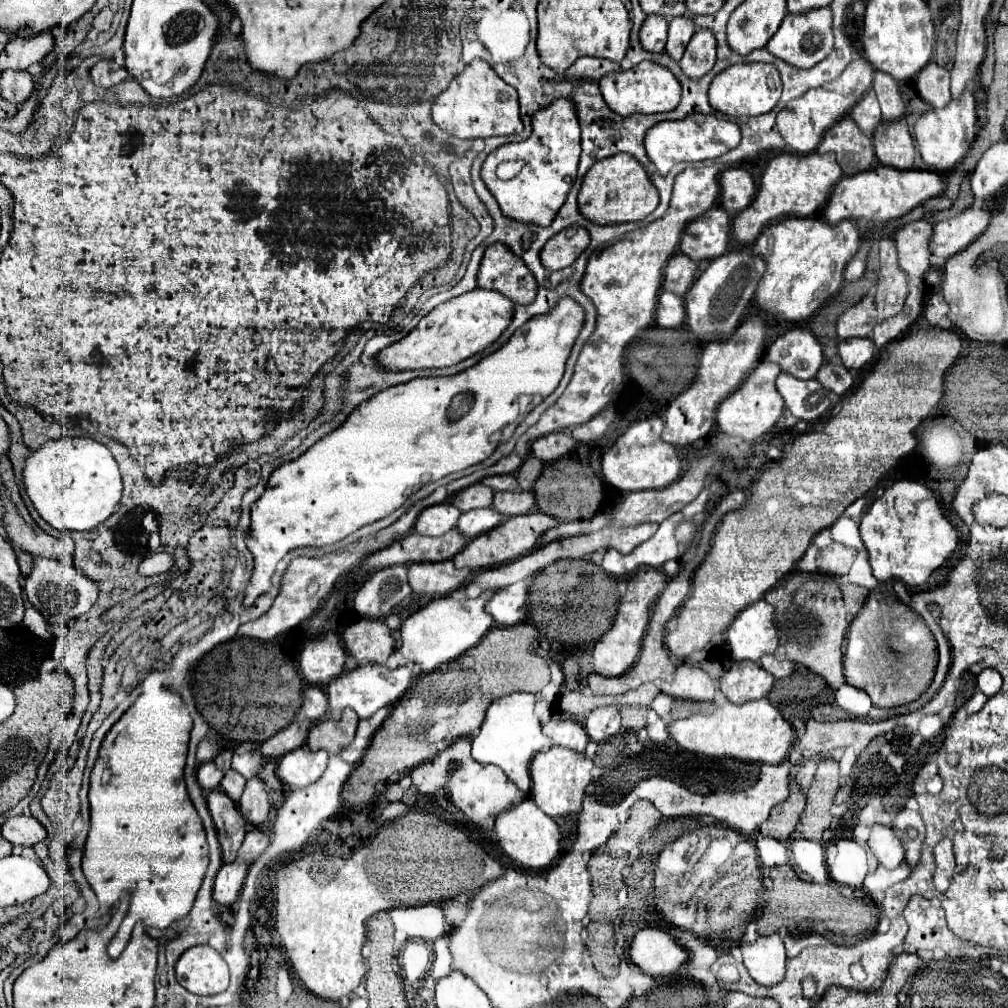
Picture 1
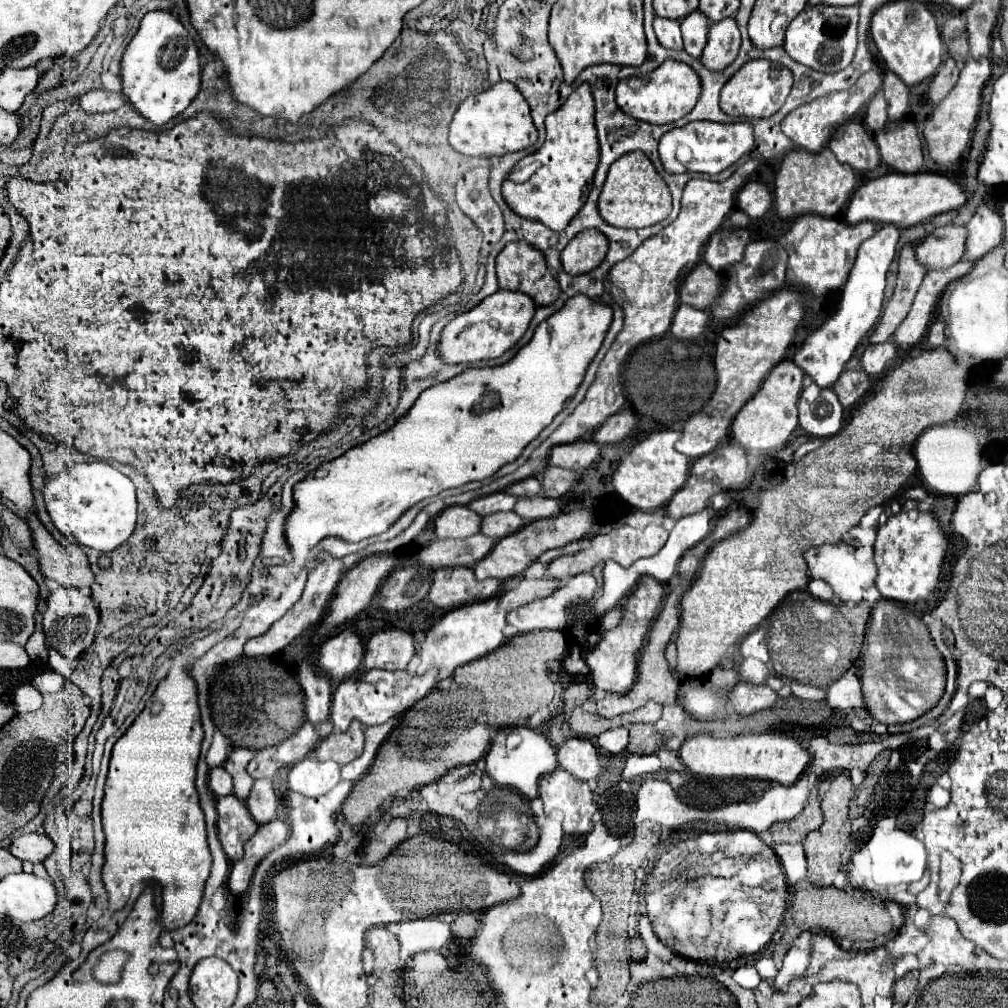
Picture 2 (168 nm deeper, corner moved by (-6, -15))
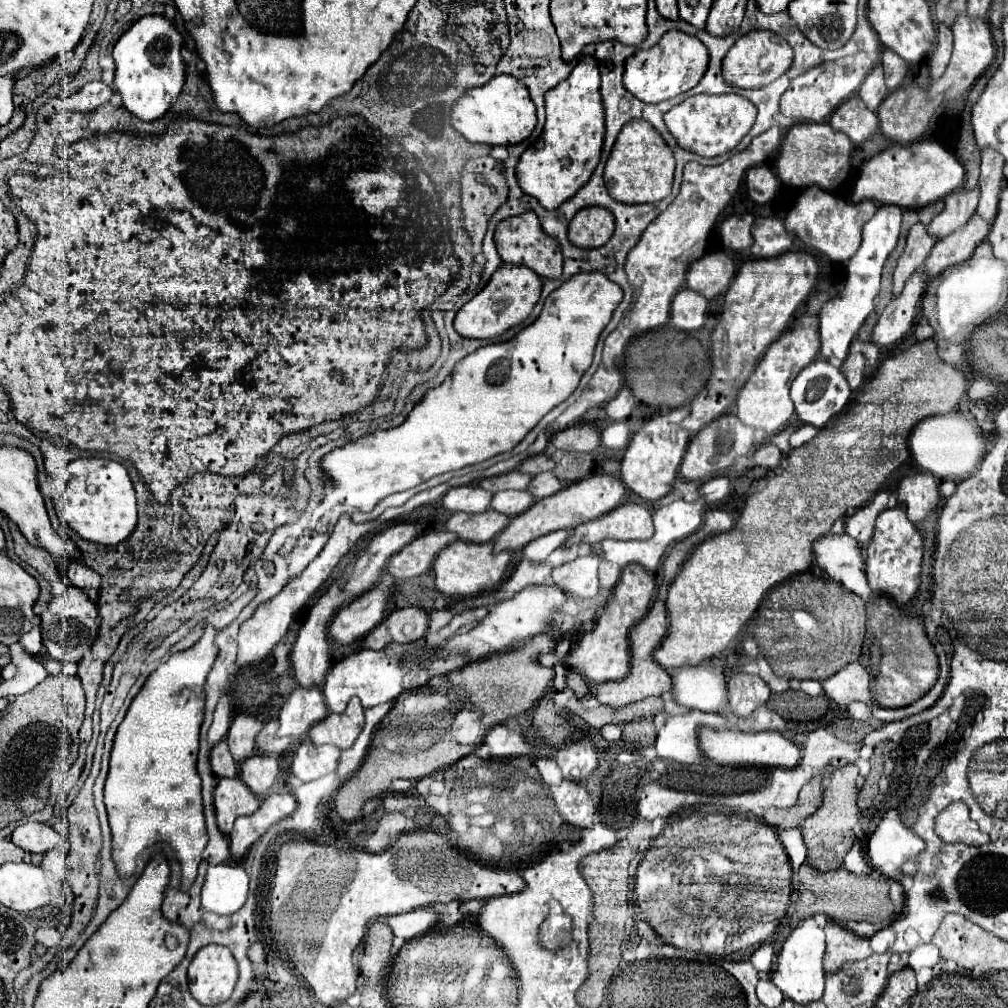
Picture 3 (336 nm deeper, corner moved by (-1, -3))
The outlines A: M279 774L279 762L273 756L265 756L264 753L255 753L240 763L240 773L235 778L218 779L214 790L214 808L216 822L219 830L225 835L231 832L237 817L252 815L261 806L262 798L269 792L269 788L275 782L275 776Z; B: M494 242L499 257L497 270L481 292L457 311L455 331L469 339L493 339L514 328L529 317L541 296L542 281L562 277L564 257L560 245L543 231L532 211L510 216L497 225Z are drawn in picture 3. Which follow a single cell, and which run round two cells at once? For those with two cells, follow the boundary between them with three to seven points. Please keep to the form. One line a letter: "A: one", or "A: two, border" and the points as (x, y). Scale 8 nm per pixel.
A: two, border (238, 775), (249, 788), (261, 798)
B: two, border (499, 262), (524, 265), (530, 268), (542, 280)

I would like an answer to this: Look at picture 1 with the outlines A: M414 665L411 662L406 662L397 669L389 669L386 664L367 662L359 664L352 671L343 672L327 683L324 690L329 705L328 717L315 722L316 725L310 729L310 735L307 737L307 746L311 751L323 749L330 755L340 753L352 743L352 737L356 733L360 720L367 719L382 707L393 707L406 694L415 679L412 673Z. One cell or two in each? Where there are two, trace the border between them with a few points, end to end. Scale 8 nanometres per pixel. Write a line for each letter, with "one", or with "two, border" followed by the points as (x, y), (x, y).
A: two, border (328, 717), (338, 719), (342, 712), (349, 707), (361, 719)

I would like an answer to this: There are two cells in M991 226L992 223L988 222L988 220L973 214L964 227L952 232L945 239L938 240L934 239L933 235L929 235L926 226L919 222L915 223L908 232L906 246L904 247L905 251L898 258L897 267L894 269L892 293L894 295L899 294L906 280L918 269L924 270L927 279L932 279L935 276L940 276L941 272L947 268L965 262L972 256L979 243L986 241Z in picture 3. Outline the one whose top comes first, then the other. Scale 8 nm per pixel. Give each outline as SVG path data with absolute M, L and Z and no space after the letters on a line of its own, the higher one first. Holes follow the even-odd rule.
M973 214L964 227L938 240L922 266L927 279L940 276L947 268L969 259L979 243L986 241L991 226L988 220Z
M915 223L910 228L906 237L905 251L901 254L897 261L897 267L894 269L893 276L893 294L899 294L906 280L915 273L916 270L922 269L925 259L931 253L934 244L938 239L934 239L933 235L921 223Z

